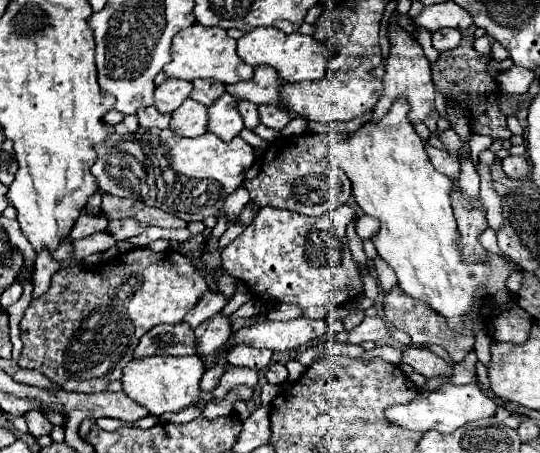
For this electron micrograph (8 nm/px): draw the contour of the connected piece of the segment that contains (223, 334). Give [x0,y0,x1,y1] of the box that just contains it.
[196,313,232,355]

